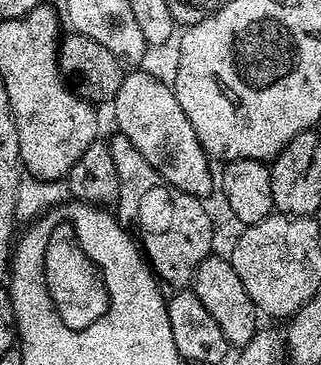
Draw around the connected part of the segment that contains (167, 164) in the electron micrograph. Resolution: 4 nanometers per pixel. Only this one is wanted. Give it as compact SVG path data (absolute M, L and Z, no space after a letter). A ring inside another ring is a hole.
M129 70L116 94L115 107L116 123L120 126L117 127L119 134L125 135L134 144L134 149L138 149L138 153L142 153L142 157L146 157L146 161L150 161L150 165L158 169L158 173L167 183L182 189L182 193L190 193L197 197L210 194L212 187L214 191L214 171L212 175L211 165L213 164L210 162L210 156L198 141L194 133L194 125L190 125L182 105L178 105L175 90L169 84L167 87L162 80L155 79L154 76L147 75L144 71Z

